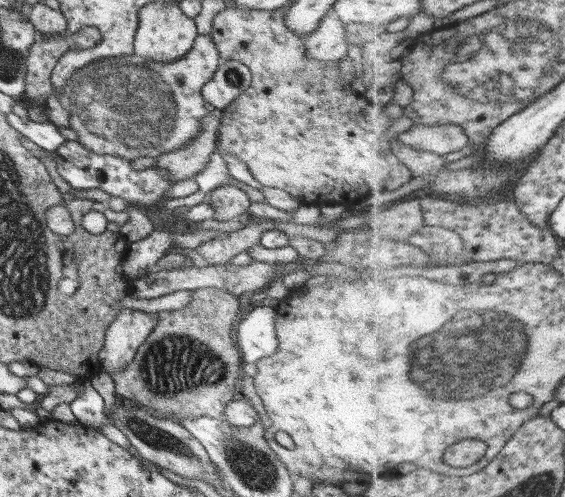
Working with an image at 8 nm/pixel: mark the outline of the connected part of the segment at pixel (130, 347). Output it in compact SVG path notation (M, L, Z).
M122 308L105 332L108 350L103 350L104 360L98 360L103 370L109 374L124 370L159 320L158 313Z

